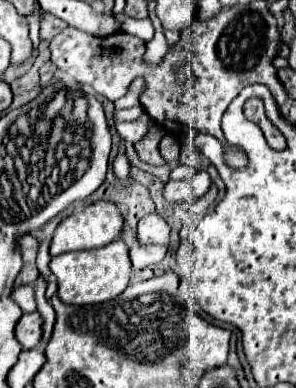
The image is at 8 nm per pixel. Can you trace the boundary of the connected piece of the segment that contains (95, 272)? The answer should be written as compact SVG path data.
M118 238L112 244L102 248L66 252L66 254L54 256L50 260L50 270L58 278L58 298L64 300L64 304L88 306L88 304L100 304L100 302L112 300L116 298L116 294L122 294L130 282L132 264L130 264L128 248L124 240Z

